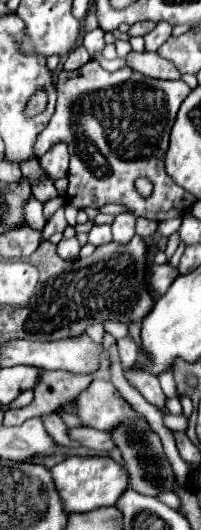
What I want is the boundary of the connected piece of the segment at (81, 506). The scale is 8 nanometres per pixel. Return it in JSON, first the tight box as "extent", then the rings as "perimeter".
{"extent":[51,456,127,512],"perimeter":[[[69,456],[51,468],[51,476],[57,482],[65,512],[91,512],[93,508],[113,506],[127,488],[127,472],[107,456]]]}

